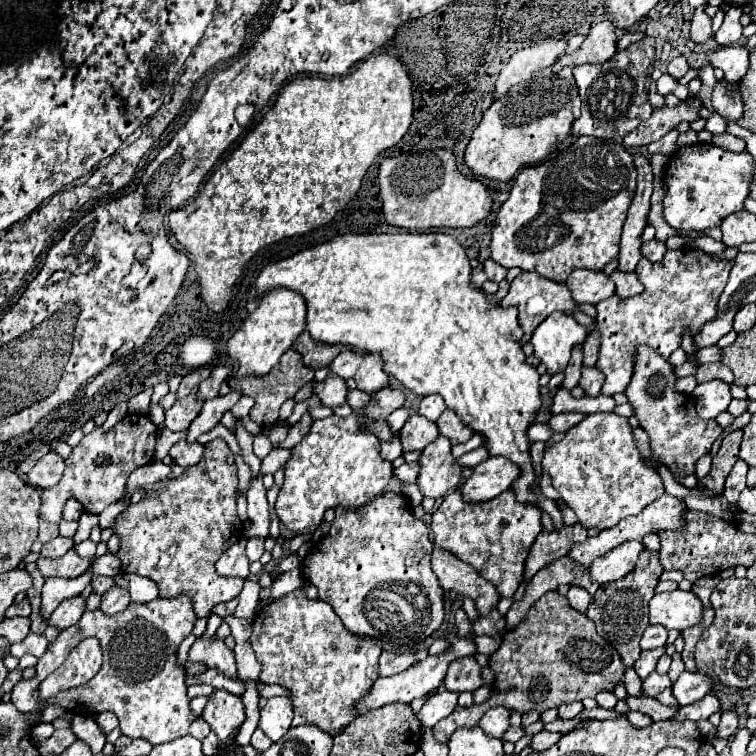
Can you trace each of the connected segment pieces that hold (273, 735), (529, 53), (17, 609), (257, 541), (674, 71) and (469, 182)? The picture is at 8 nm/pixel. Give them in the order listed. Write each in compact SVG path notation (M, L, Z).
M271 697L267 701L267 705L261 709L259 729L271 741L279 741L291 727L291 713L293 713L293 709L289 707L287 697Z
M551 37L551 39L545 39L541 43L535 43L531 47L525 47L513 53L499 73L495 95L501 97L507 93L511 85L529 81L537 69L551 67L565 53L565 47L567 47L567 39Z
M23 599L21 603L13 603L7 611L5 617L29 617L31 615L31 605L27 599Z
M251 537L251 539L247 541L245 551L247 551L249 561L257 561L257 559L263 555L263 539L261 539L261 537Z
M675 57L669 65L667 65L667 73L671 75L671 77L675 77L675 79L679 79L679 77L683 77L685 73L687 73L687 69L689 69L689 65L687 65L687 61L685 61L685 57Z
M429 149L385 159L379 167L379 187L385 221L407 231L473 227L489 215L493 205L487 187L457 169L451 149Z

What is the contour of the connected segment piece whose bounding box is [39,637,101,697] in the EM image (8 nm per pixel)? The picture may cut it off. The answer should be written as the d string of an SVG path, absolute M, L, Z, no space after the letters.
M83 639L65 659L65 663L55 669L39 687L41 697L53 697L69 687L85 685L101 667L101 647L97 639Z

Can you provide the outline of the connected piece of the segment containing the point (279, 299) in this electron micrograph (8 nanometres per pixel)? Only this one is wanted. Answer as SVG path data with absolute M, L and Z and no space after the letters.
M281 287L269 291L261 299L259 307L243 321L243 325L235 331L235 335L227 343L229 357L239 363L237 377L267 375L277 365L277 359L281 359L281 355L293 345L295 337L303 333L305 315L307 315L307 305L301 299L301 295Z

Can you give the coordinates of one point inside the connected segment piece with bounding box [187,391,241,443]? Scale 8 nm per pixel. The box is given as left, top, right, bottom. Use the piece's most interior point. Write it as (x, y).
(211, 412)

